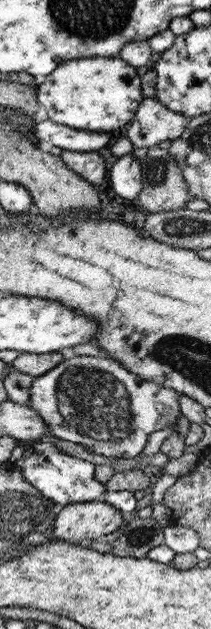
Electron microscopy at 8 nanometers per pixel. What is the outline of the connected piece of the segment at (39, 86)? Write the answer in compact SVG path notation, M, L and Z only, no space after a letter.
M118 57L70 59L36 83L36 101L54 123L94 133L117 132L134 117L144 96L136 68Z

